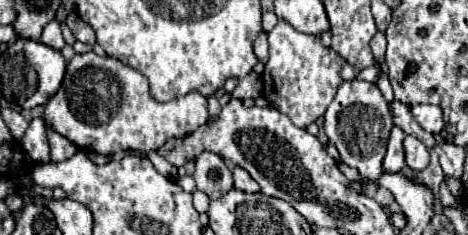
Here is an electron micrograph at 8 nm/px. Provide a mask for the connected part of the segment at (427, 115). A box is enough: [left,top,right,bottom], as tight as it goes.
[412,105,446,133]

